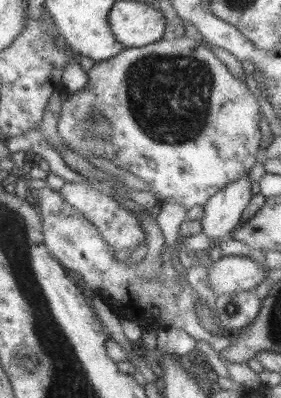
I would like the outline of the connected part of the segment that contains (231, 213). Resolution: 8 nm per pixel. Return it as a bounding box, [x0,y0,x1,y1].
[200,175,253,241]

